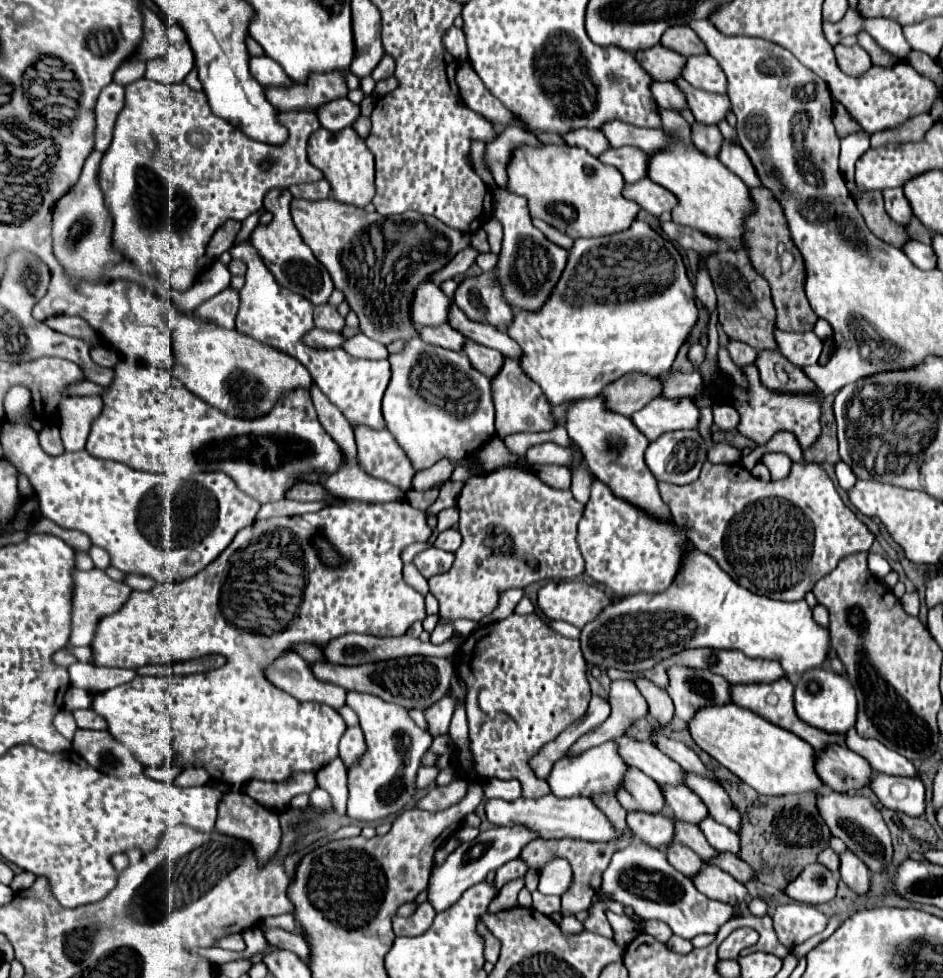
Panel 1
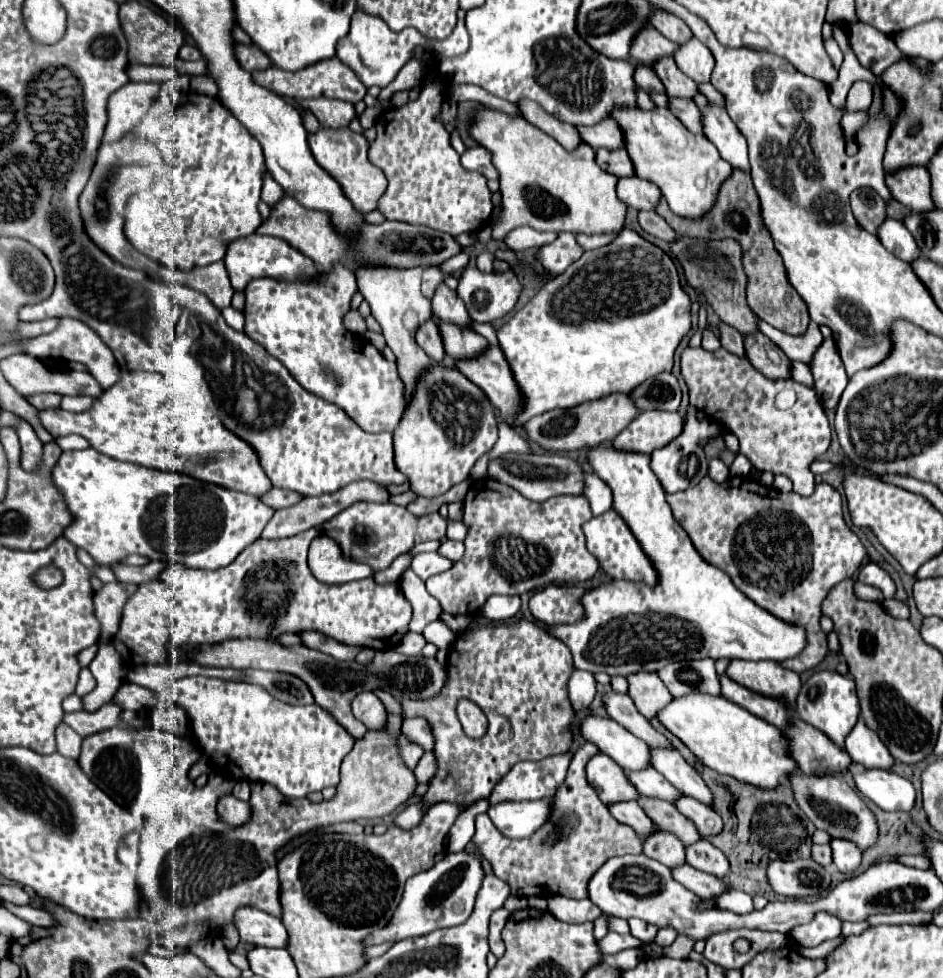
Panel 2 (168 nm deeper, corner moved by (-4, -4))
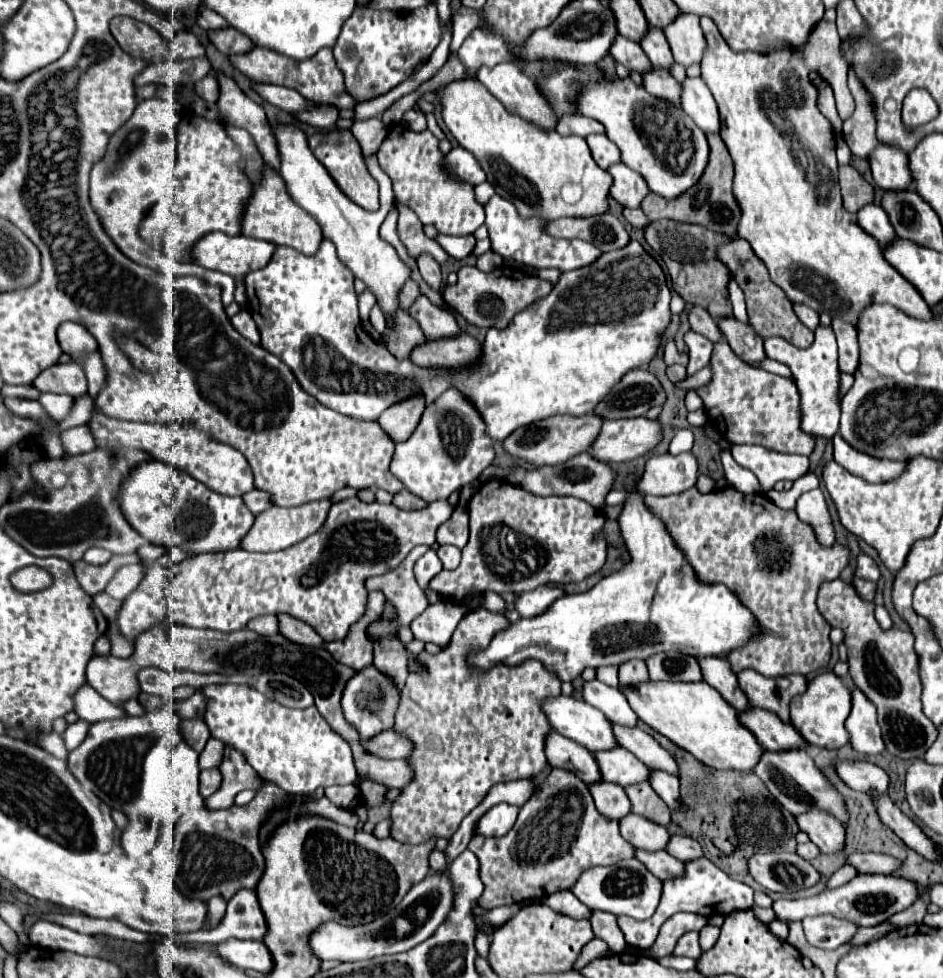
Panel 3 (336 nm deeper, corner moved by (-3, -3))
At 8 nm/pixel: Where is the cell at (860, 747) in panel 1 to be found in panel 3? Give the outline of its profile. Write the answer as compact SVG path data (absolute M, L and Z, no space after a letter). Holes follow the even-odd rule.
M860 689L852 691L852 711L846 719L846 727L850 733L850 745L856 753L878 755L886 749L880 725L876 721L876 707L868 701L868 697L864 697Z

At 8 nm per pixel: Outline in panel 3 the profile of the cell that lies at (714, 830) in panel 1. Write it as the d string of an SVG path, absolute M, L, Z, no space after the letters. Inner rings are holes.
M652 771L650 785L660 795L660 799L666 801L666 805L672 811L676 811L676 807L680 807L680 783L678 783L678 777L668 775L664 771Z

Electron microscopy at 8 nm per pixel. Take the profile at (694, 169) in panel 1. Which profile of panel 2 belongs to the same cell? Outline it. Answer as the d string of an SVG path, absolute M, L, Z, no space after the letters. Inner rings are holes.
M613 108L611 118L623 132L625 150L629 152L637 176L657 184L675 214L697 218L713 206L717 188L729 178L733 168L703 134L691 134L667 108Z

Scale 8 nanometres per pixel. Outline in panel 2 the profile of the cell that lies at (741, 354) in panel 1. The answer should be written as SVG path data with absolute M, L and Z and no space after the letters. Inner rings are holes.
M719 324L719 340L721 340L721 346L725 348L725 350L729 350L729 352L733 352L733 354L737 354L737 356L745 356L745 350L743 350L743 336L735 330L735 328L731 328L731 326L727 326L727 324Z

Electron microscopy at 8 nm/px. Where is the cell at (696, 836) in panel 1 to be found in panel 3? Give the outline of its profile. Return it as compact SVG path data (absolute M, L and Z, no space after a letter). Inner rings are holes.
M638 783L638 785L630 785L624 789L632 801L632 813L642 815L658 825L668 827L672 823L672 811L668 809L668 805L656 795L656 791L652 791L650 783Z

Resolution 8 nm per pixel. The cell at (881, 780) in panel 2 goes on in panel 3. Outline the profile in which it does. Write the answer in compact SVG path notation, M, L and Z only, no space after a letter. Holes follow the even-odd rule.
M850 759L850 761L836 761L836 771L840 779L854 791L860 793L876 793L876 795L888 795L890 789L890 777L886 771L866 759Z

